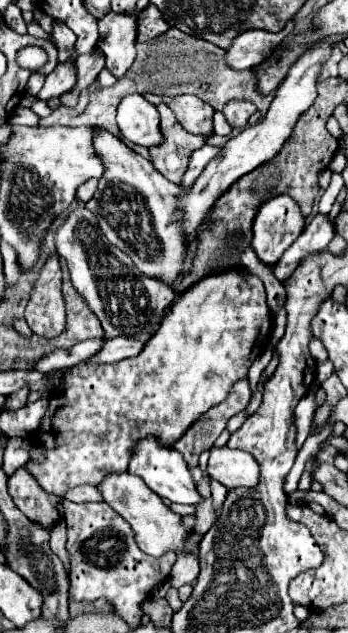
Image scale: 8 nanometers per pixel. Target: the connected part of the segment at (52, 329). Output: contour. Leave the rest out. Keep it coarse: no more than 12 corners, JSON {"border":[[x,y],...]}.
{"border":[[59,255],[47,257],[25,321],[41,337],[61,335],[65,303]]}

